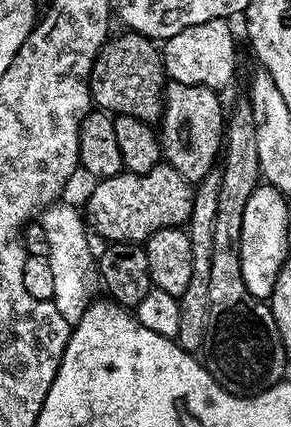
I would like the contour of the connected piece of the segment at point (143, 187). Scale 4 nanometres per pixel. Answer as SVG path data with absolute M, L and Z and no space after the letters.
M165 162L157 163L146 173L123 170L116 176L99 179L95 184L98 185L91 190L85 211L92 228L94 223L95 230L106 242L145 242L157 231L185 225L192 214L195 189L191 181L185 180Z

